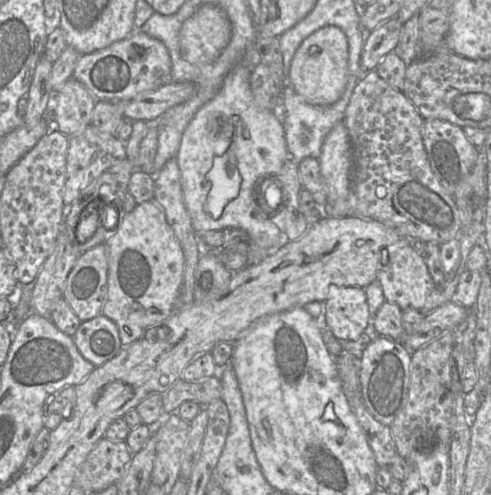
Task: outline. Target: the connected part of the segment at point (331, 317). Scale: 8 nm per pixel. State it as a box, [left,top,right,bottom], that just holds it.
[323,287,372,341]

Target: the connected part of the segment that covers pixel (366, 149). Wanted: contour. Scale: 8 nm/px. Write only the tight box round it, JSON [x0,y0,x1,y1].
[322,70,462,244]

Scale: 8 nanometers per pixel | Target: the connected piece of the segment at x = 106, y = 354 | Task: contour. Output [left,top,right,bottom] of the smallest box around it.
[73,313,121,366]

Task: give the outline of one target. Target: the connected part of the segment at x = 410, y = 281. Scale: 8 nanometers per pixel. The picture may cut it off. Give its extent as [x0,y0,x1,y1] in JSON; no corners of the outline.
[377,239,435,311]

